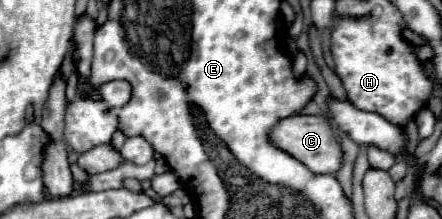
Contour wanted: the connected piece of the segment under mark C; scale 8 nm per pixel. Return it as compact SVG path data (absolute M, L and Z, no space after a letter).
M298 114L298 116L284 118L272 130L270 138L272 138L272 142L278 148L282 148L284 152L288 152L294 158L298 158L304 166L308 166L316 174L334 174L342 166L342 160L344 160L342 146L334 138L332 126L330 126L330 122L324 116L304 116L304 114Z

